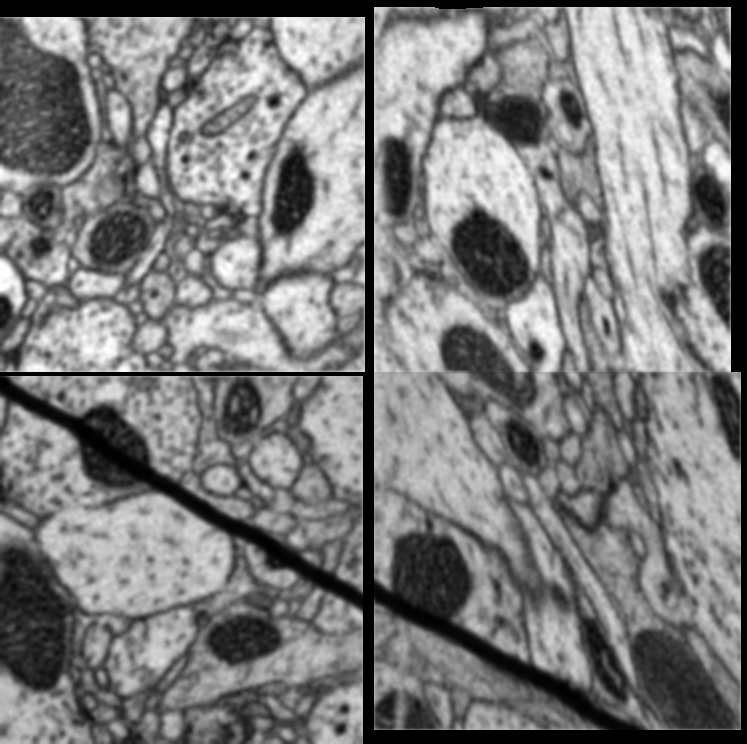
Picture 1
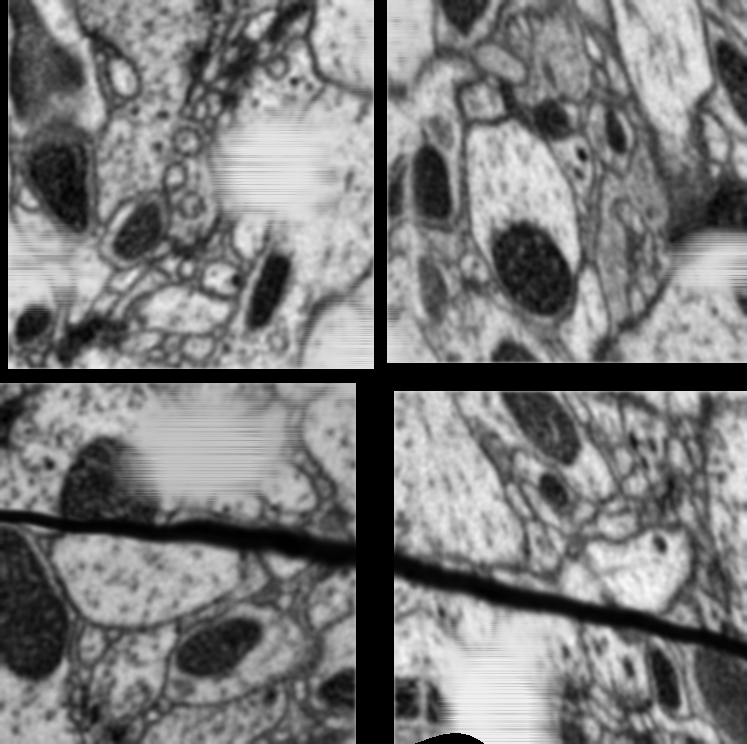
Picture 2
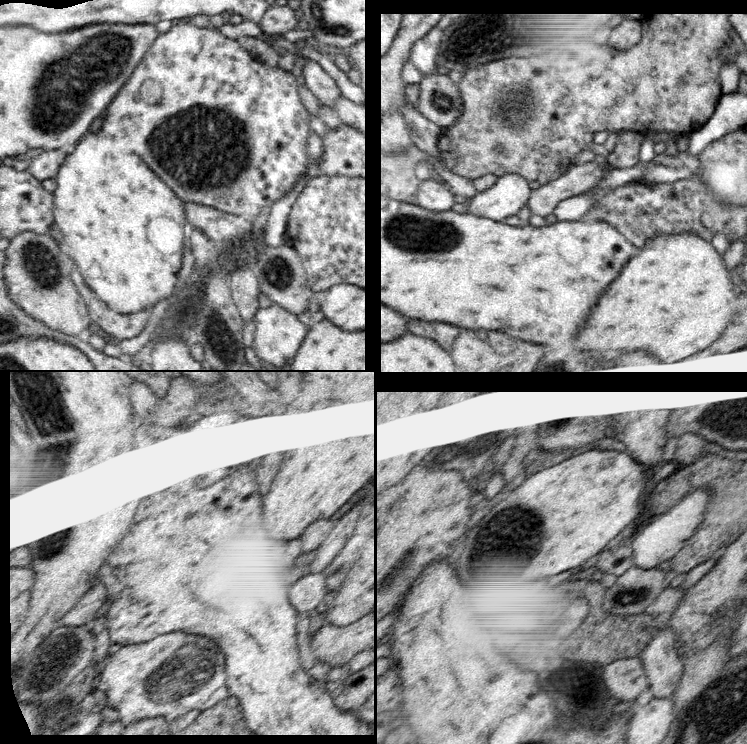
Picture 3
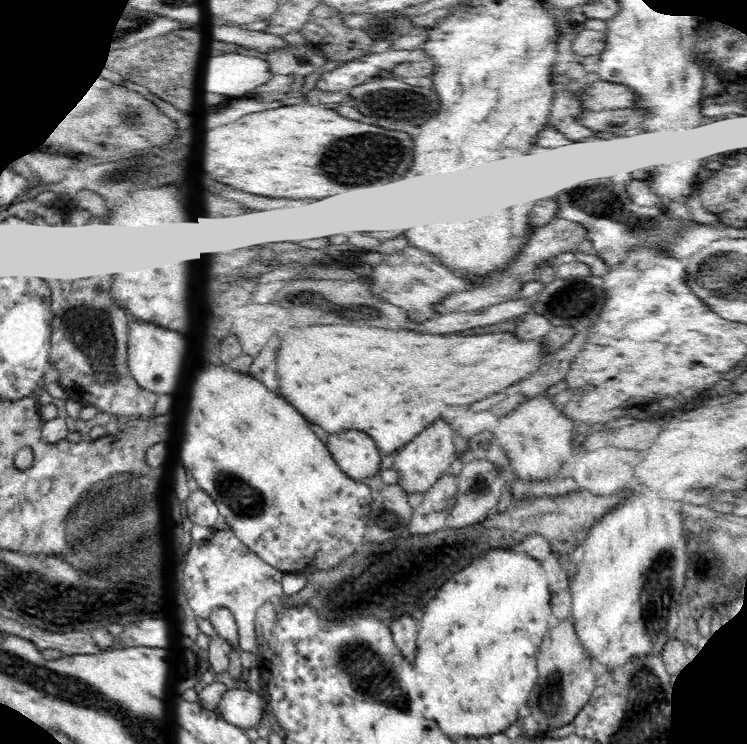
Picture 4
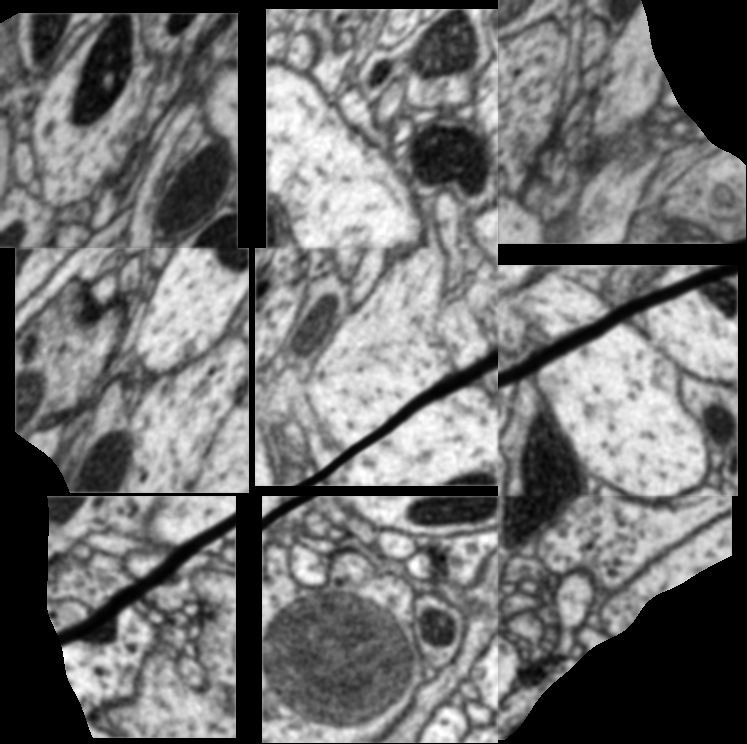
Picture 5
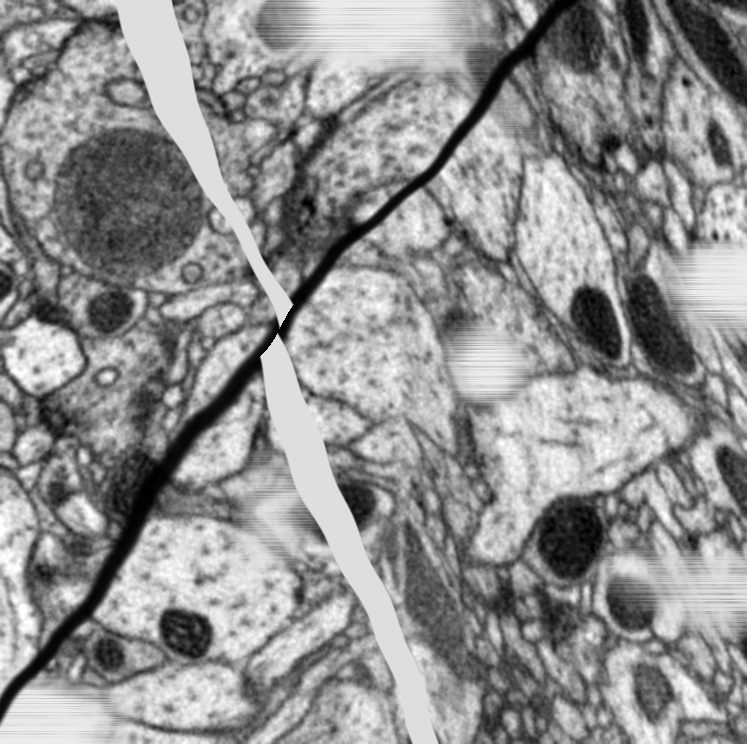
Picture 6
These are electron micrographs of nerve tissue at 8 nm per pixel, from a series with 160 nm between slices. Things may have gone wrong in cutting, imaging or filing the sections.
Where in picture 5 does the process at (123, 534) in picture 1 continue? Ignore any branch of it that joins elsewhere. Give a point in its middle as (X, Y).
(612, 391)

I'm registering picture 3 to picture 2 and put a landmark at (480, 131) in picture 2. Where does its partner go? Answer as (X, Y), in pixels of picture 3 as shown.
(635, 446)

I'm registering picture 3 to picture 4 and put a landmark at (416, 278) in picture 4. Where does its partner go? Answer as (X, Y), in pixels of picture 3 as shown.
(415, 533)

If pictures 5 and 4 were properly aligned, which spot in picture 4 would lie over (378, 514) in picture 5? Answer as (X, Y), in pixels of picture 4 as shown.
(222, 481)

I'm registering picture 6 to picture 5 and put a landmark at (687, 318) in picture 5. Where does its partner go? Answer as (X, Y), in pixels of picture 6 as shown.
(238, 688)

